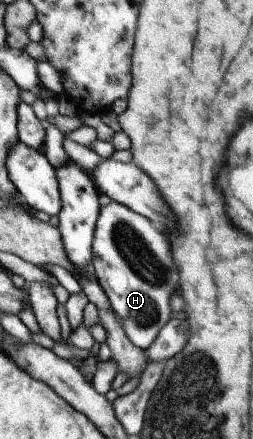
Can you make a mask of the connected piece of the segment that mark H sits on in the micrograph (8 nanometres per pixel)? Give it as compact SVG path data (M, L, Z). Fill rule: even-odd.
M112 200L101 208L93 250L95 275L124 325L126 335L136 347L147 350L158 339L162 327L170 323L170 295L180 281L172 263L170 243L150 219Z

